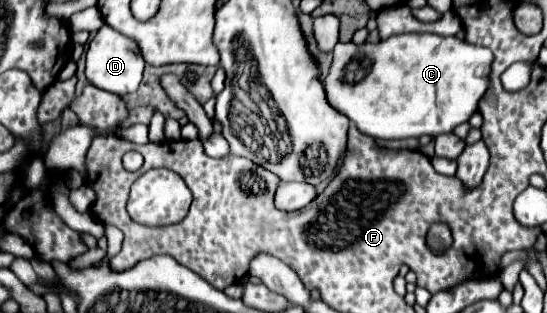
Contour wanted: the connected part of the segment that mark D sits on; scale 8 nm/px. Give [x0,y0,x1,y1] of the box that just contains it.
[87,24,145,96]

